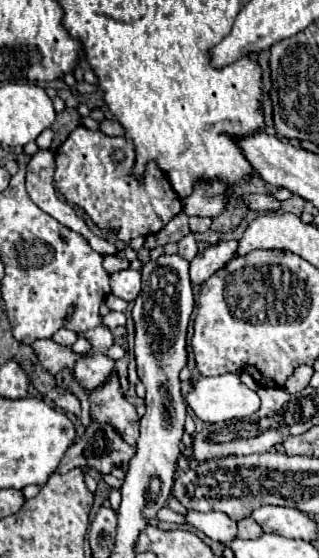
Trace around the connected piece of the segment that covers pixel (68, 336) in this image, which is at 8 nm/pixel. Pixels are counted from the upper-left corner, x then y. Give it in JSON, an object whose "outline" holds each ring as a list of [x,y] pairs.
{"outline":[[[62,328],[52,336],[52,339],[60,345],[70,347],[76,342],[78,335],[73,331]]]}

